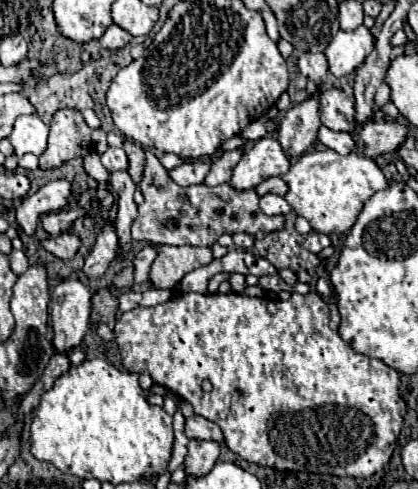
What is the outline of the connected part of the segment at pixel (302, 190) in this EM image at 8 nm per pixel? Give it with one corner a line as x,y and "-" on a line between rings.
335,150
303,154
281,178
289,184
285,200
299,216
307,218
311,228
319,234
345,234
355,224
365,202
389,186
389,180
375,160
363,158
357,152
341,156

